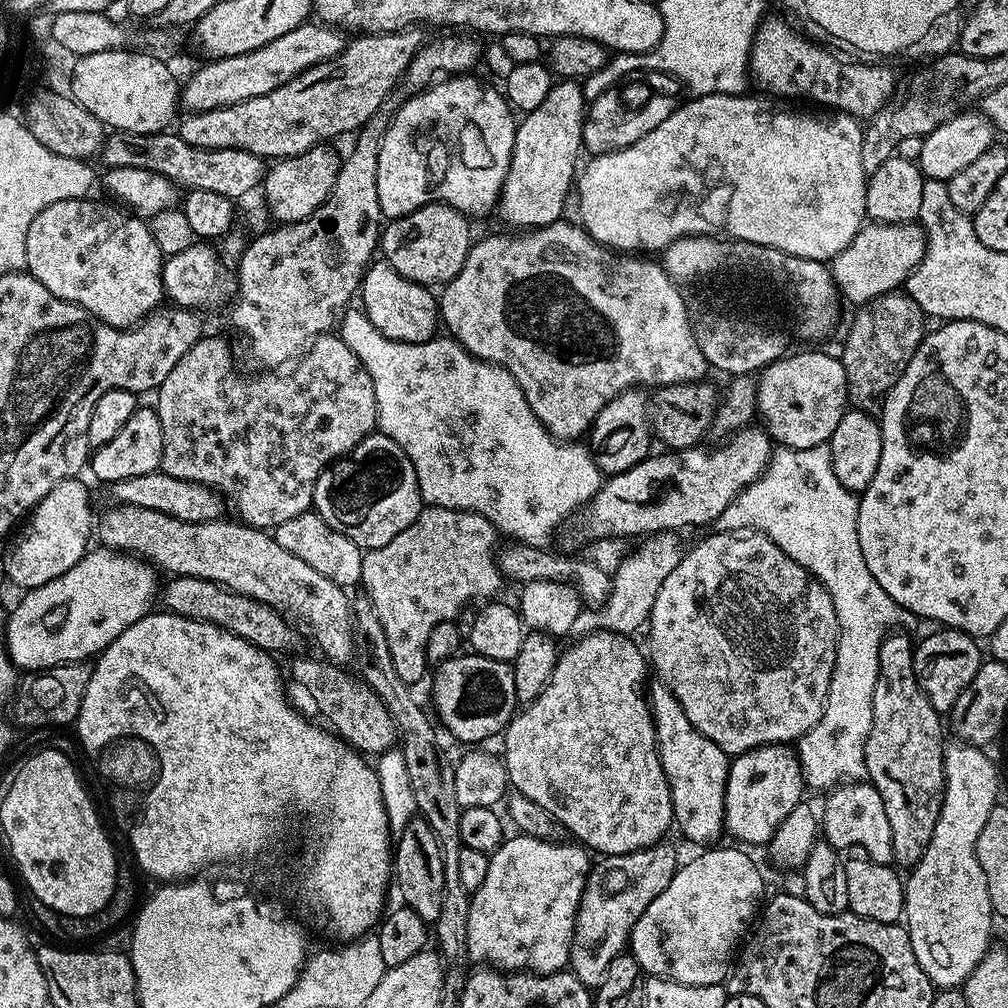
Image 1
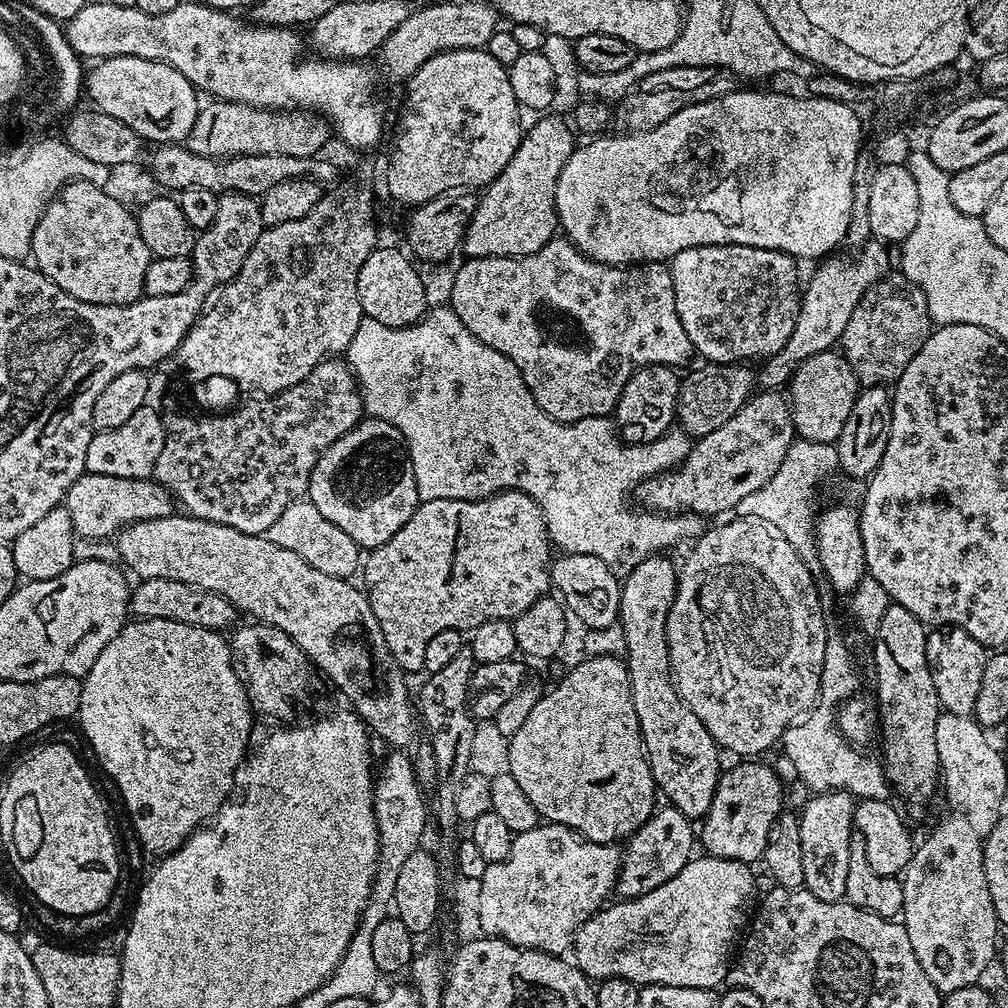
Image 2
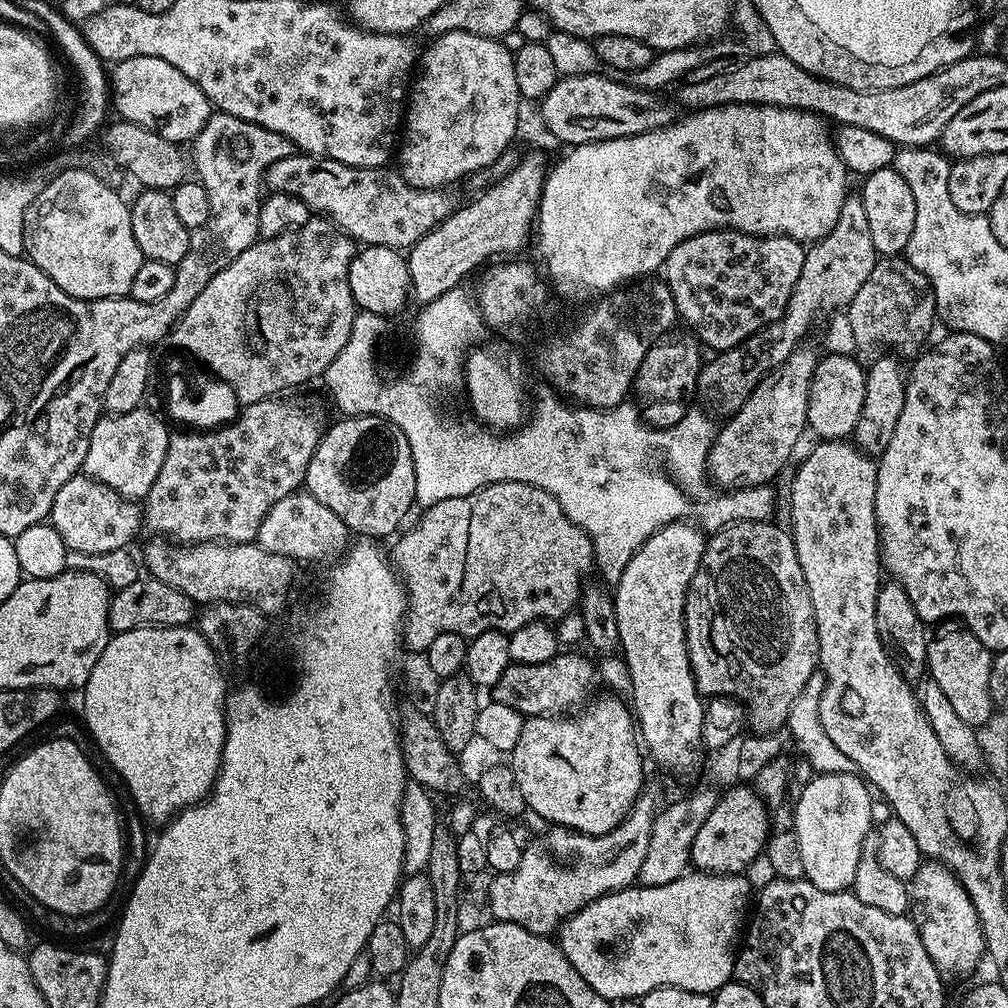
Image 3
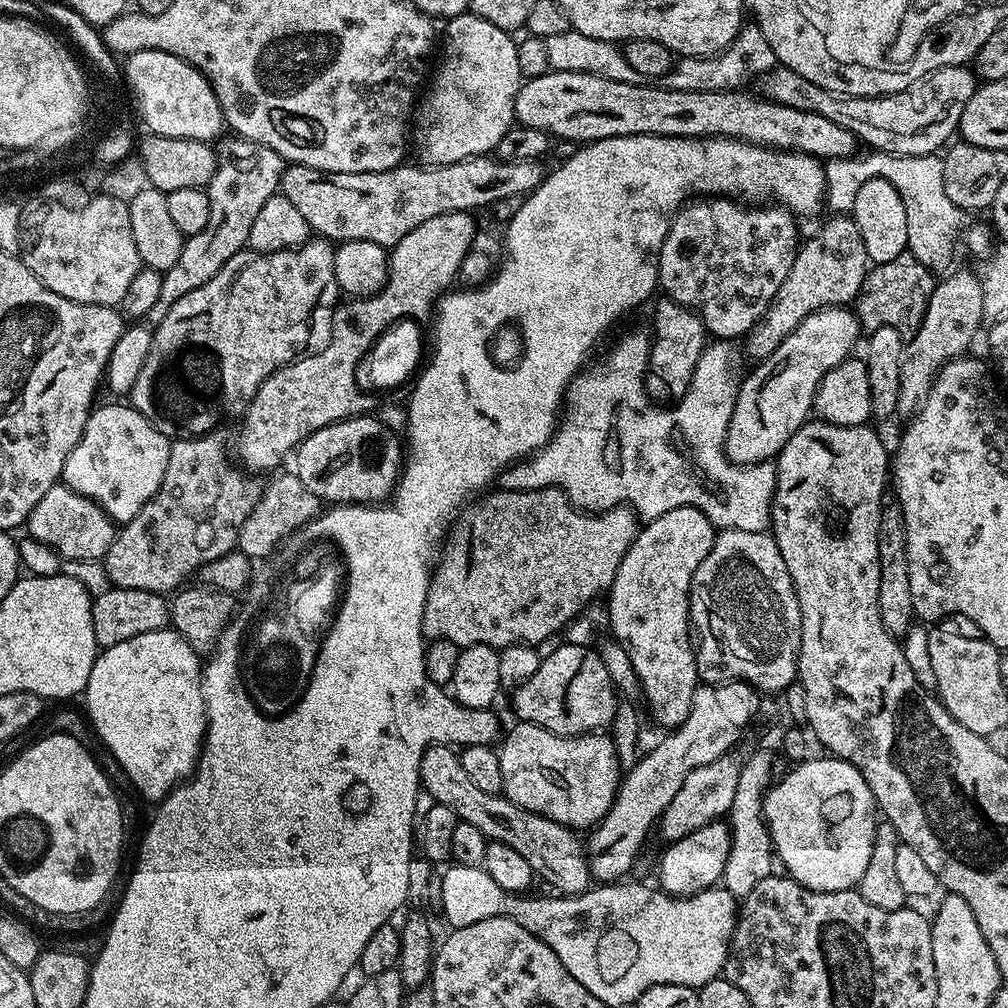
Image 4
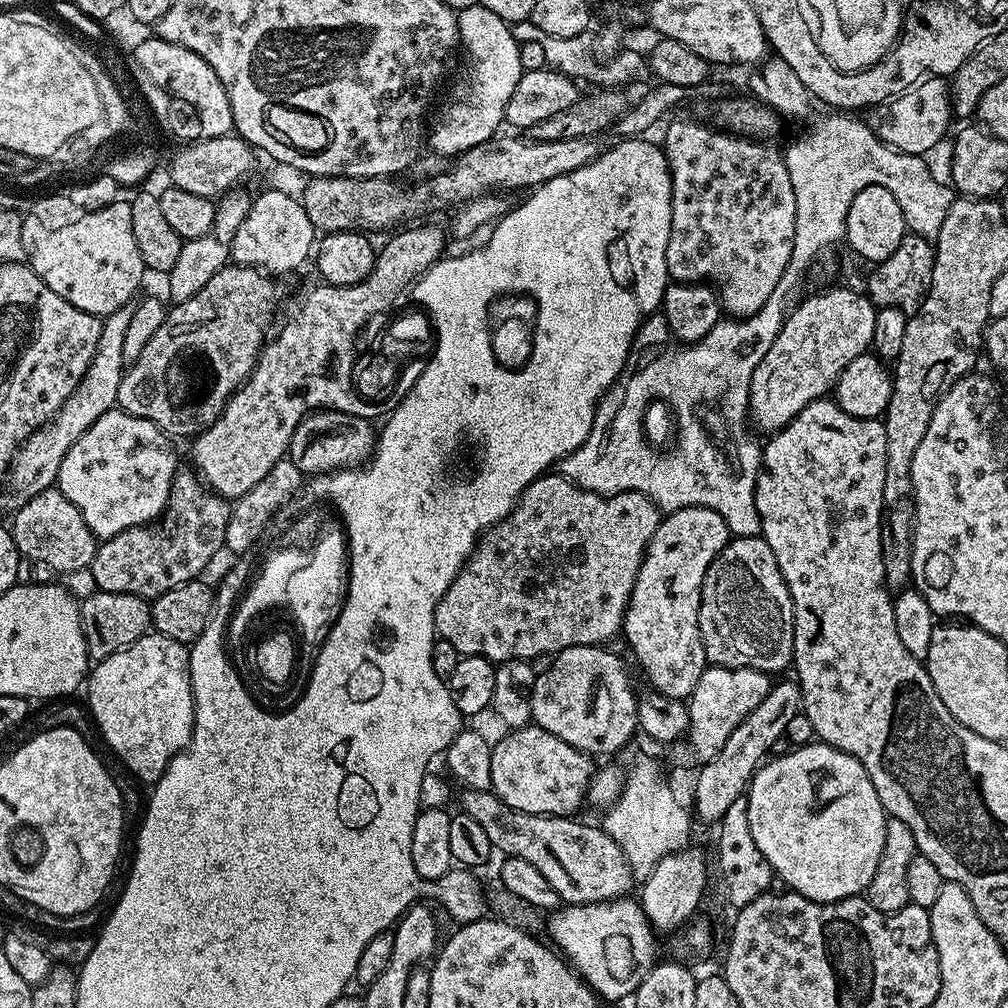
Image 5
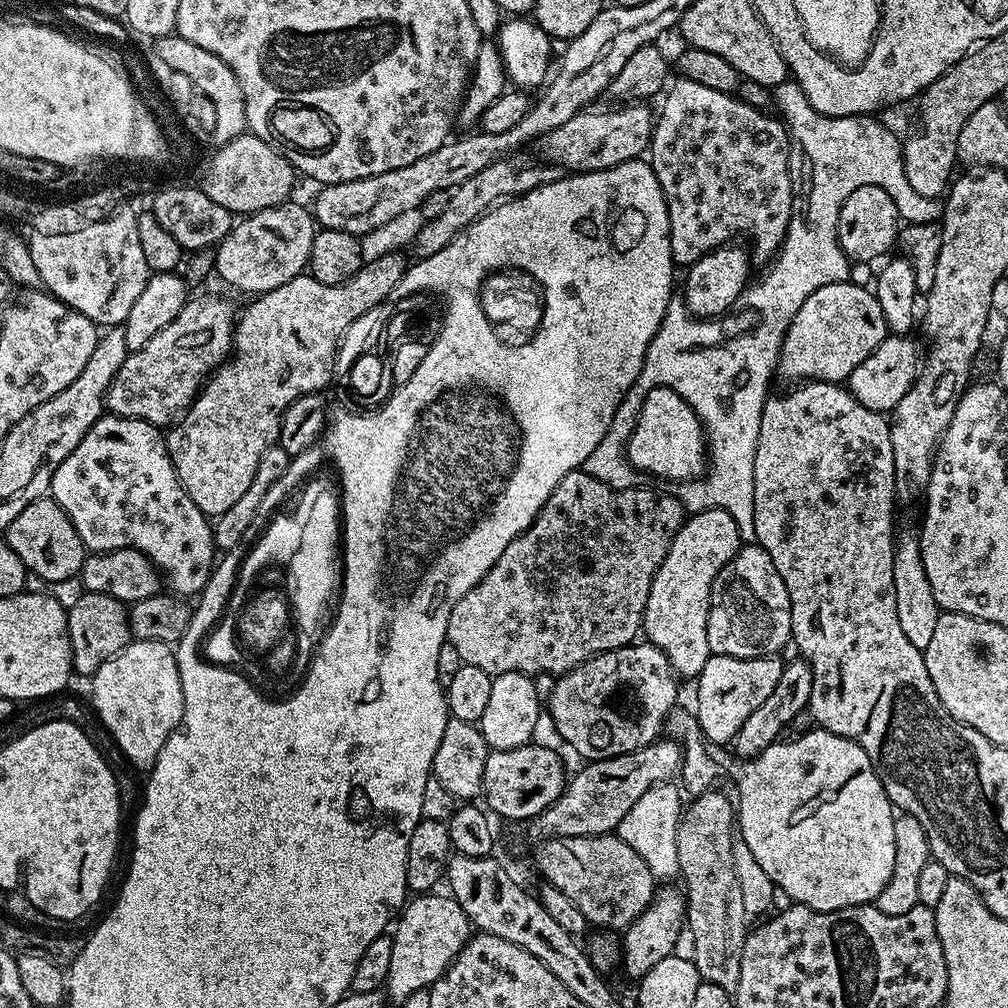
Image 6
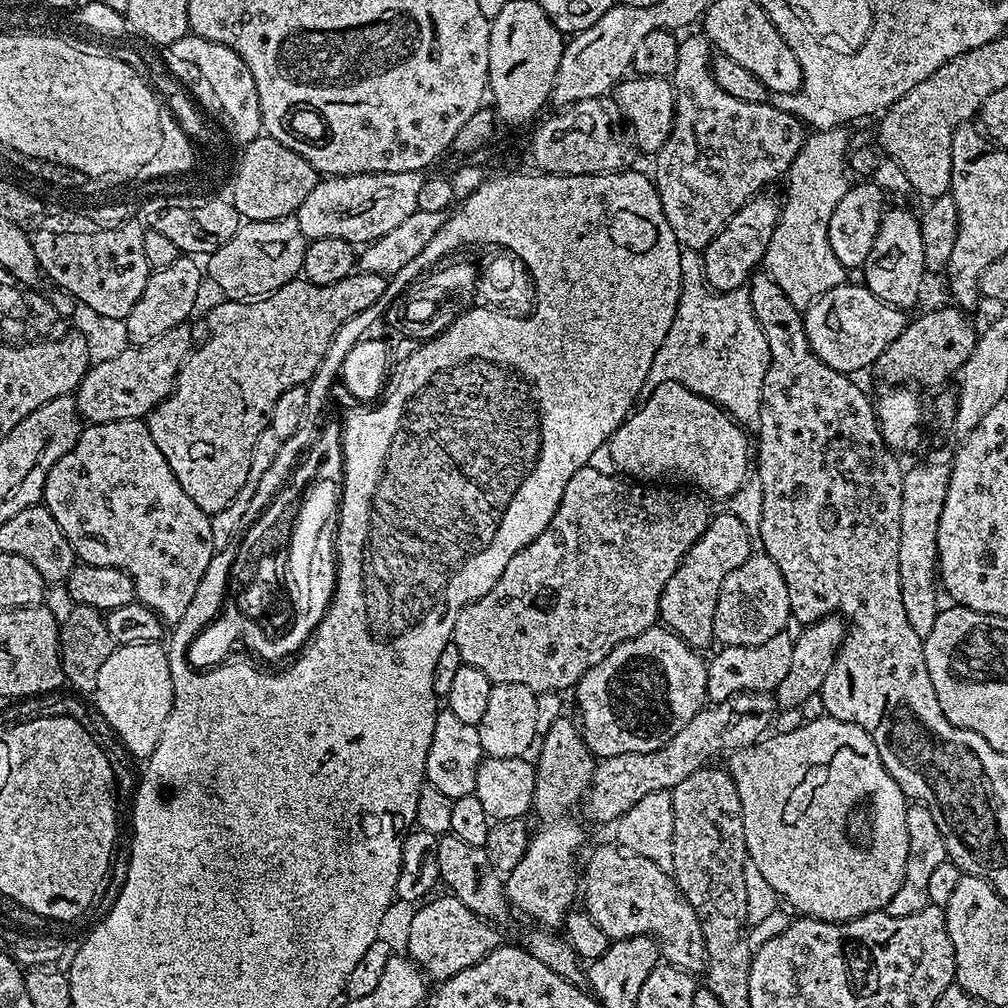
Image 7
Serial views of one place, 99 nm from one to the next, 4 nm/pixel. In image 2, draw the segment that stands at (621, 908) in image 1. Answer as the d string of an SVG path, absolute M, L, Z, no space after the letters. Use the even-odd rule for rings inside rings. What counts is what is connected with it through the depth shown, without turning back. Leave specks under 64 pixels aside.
M664 806L653 812L650 819L627 841L628 849L623 849L615 895L635 898L662 886L662 882L670 882L670 878L674 878L674 874L678 874L678 870L693 859L692 836L694 840L693 821L683 816L677 808Z

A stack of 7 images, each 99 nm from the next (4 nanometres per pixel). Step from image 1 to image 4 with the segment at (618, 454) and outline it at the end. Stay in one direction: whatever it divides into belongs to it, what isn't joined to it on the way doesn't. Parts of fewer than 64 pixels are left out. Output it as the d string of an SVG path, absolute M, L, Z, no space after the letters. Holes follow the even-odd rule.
M661 299L655 301L655 304L657 303L656 313L652 316L652 324L656 327L656 336L654 332L651 337L652 353L648 356L648 370L651 376L648 394L653 401L668 402L686 394L698 358L709 343L710 335L697 311L693 311L674 299Z

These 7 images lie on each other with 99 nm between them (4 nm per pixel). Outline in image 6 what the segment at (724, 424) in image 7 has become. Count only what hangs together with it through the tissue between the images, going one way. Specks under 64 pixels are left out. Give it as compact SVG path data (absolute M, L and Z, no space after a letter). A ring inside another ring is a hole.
M651 388L642 402L642 410L636 419L634 430L628 439L626 449L628 460L637 473L649 472L652 476L661 476L664 480L695 480L704 475L706 471L706 437L704 427L700 425L698 414L690 410L690 406L681 396L674 394L669 388Z

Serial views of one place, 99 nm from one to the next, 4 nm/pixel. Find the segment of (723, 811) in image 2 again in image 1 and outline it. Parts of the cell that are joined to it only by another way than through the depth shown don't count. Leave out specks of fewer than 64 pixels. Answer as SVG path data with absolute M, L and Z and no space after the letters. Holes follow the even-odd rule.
M767 744L743 752L728 765L724 827L727 835L741 845L767 845L788 814L805 799L806 785L800 757L795 747Z

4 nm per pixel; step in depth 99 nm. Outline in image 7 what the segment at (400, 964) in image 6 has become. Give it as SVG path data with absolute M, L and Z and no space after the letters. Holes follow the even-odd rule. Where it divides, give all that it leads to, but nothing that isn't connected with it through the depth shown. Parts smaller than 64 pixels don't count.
M445 894L445 896L438 897L437 900L431 900L429 899L417 907L421 908L413 914L412 921L408 924L408 949L406 952L419 964L425 977L432 979L433 976L436 982L443 982L449 980L454 974L477 964L487 952L493 952L498 947L498 940L496 940L495 930L492 929L495 927L489 921L480 919L470 909L467 909L458 897Z

